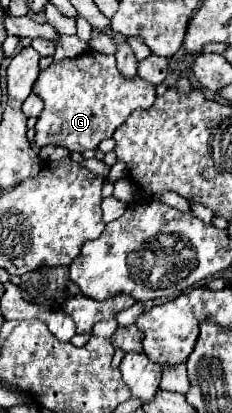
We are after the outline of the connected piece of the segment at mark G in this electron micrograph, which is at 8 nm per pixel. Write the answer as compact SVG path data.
M87 50L77 58L53 62L47 70L39 72L33 92L45 102L45 108L35 124L35 144L55 144L75 152L95 150L101 140L113 136L113 132L129 118L133 110L145 110L155 102L153 84L141 78L127 82L121 78L113 56L93 50Z

